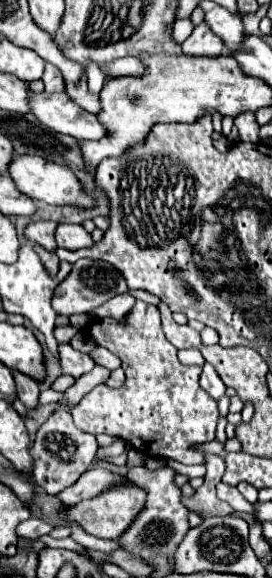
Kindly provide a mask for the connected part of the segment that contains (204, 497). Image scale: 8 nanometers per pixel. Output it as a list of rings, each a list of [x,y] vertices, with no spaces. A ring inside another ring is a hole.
[[[206,479],[204,485],[200,489],[196,489],[196,493],[192,497],[182,497],[182,503],[186,503],[186,509],[198,513],[200,517],[208,517],[208,515],[228,517],[228,515],[232,515],[234,509],[216,497],[216,483],[218,481]]]

